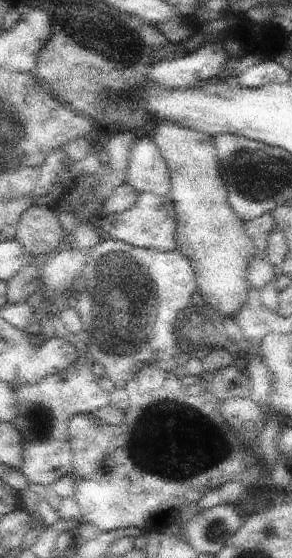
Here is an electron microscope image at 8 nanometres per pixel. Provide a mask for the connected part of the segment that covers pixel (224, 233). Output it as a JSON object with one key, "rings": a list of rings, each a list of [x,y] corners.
{"rings":[[[167,120],[157,125],[152,137],[169,170],[169,195],[174,201],[177,218],[176,244],[182,254],[194,262],[198,292],[207,304],[236,320],[251,289],[247,266],[254,256],[255,246],[246,232],[245,222],[230,206],[214,139]]]}

